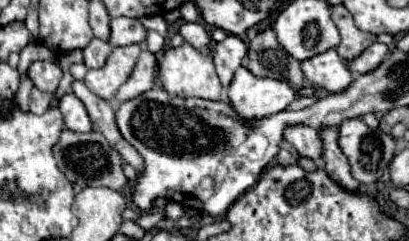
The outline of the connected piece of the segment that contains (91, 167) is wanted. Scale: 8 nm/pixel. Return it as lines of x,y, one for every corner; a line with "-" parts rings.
64,130
60,136
60,142
54,148
54,156
56,156
58,168
66,174
66,178
72,184
78,184
80,188
108,186
112,190
122,190
128,184
124,170
122,170
124,168
122,156
108,144
108,140
100,132
78,134
72,130

